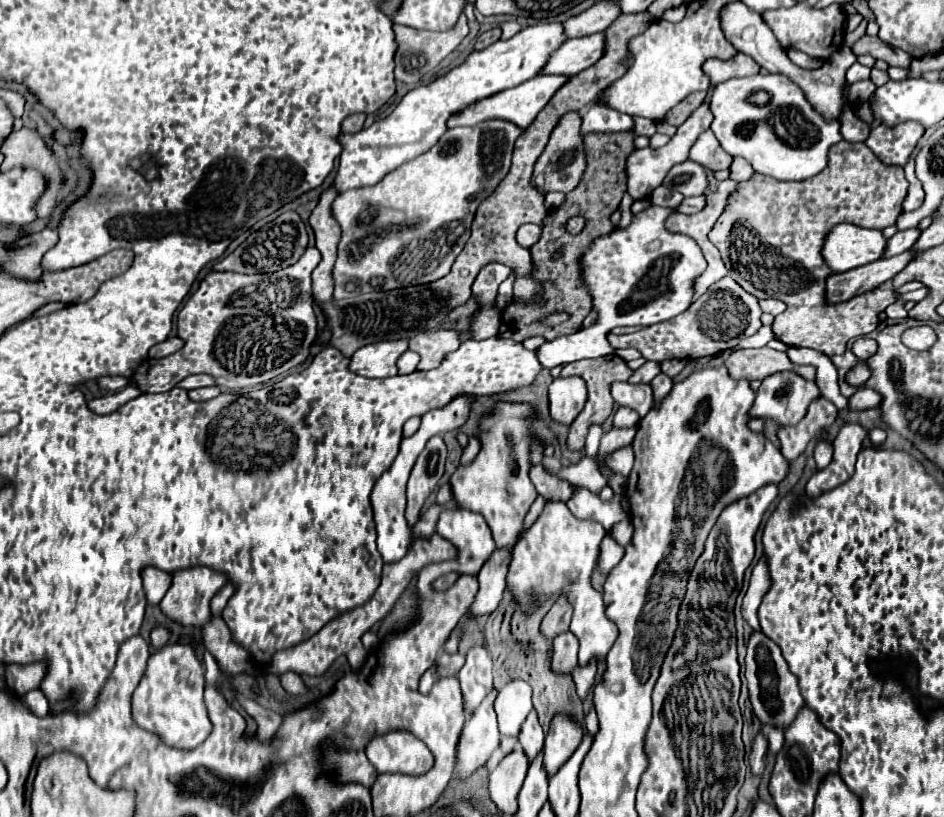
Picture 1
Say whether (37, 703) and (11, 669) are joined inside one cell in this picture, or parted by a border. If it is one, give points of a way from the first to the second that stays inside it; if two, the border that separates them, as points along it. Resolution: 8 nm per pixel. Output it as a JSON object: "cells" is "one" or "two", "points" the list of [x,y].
{"cells":"two","points":[[19,695],[24,695],[27,691],[30,690],[39,689]]}

